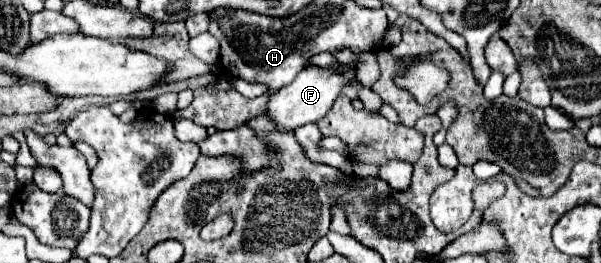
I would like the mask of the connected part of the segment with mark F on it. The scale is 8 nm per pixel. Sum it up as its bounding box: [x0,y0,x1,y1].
[268,64,354,132]

